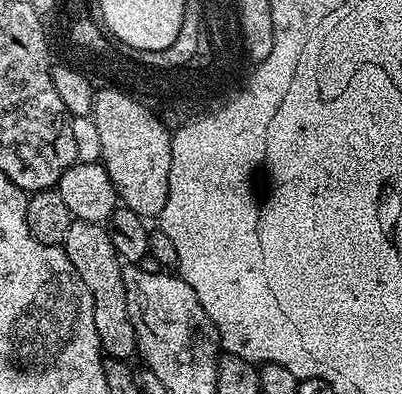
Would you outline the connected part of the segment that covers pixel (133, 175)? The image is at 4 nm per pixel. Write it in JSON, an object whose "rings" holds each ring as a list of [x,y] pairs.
{"rings":[[[103,86],[94,93],[92,115],[100,133],[100,162],[108,170],[108,178],[112,178],[119,201],[143,218],[161,217],[170,189],[171,129],[153,107],[146,107],[141,100],[134,100],[120,90]]]}

